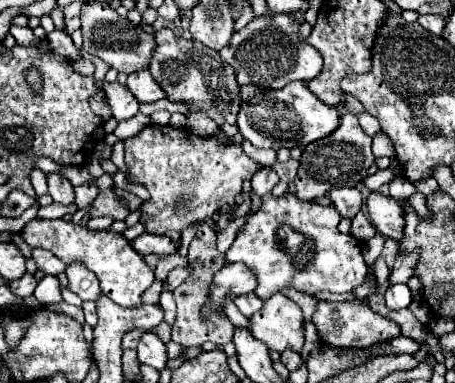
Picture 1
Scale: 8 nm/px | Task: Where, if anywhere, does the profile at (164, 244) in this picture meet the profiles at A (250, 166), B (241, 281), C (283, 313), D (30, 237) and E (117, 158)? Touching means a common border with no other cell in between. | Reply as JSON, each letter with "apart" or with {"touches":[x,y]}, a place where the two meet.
{"A":{"touches":[163,235]},"B":"apart","C":"apart","D":{"touches":[136,250]},"E":"apart"}

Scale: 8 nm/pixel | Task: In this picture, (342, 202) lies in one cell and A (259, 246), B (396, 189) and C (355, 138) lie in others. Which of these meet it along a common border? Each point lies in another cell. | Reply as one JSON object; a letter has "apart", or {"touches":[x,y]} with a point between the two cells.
{"A":{"touches":[336,210]},"B":"apart","C":{"touches":[341,186]}}

